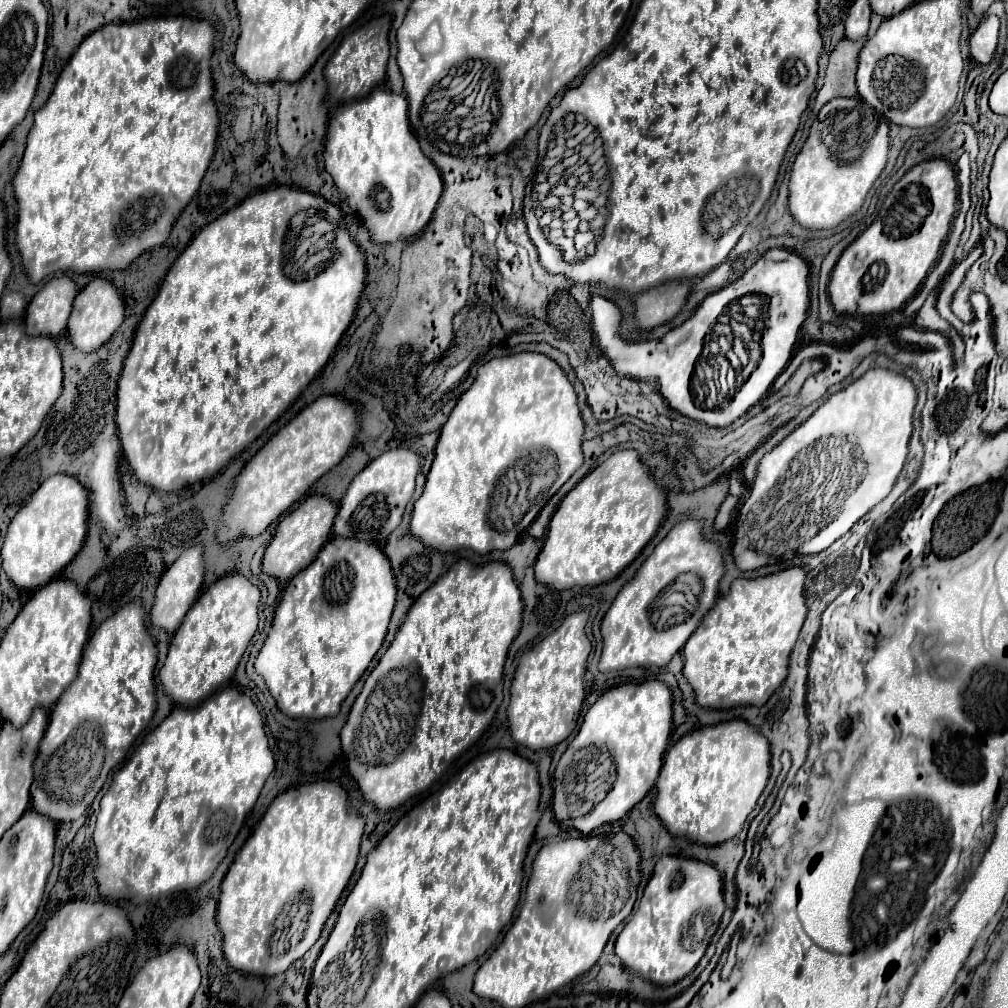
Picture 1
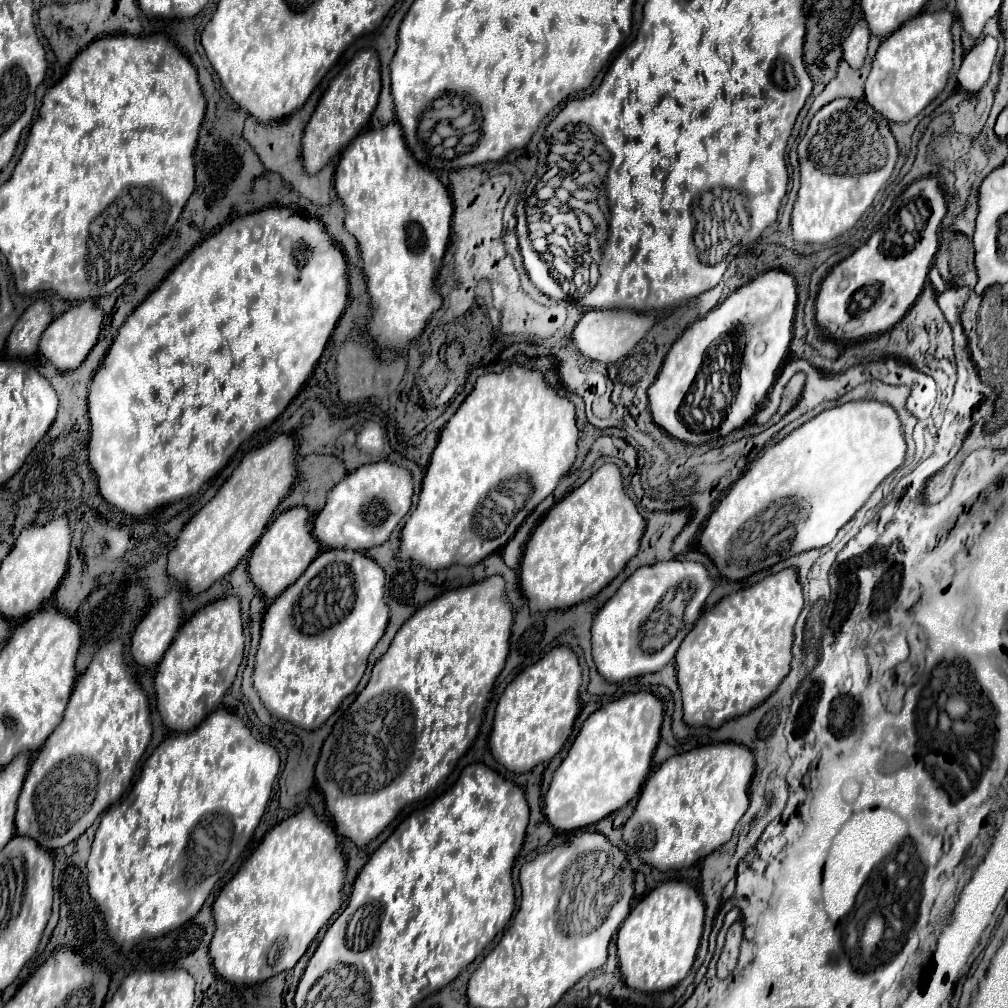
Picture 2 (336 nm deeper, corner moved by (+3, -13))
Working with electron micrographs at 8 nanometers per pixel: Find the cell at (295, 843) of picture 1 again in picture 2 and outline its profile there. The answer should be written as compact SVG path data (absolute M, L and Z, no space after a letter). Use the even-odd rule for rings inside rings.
M308 806L294 816L276 824L236 872L236 876L220 890L214 902L216 932L210 942L210 956L216 972L234 984L258 984L276 976L302 958L320 928L340 910L340 894L346 878L346 860L334 826L316 816Z

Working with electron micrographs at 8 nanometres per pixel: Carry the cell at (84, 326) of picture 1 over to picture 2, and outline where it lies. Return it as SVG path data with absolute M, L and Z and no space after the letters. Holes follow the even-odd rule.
M82 300L78 306L70 308L68 312L64 312L60 318L56 318L46 330L44 336L40 340L40 352L58 368L58 370L76 370L86 356L90 354L90 350L94 348L98 334L100 334L100 326L102 326L102 310L90 302L90 300Z

